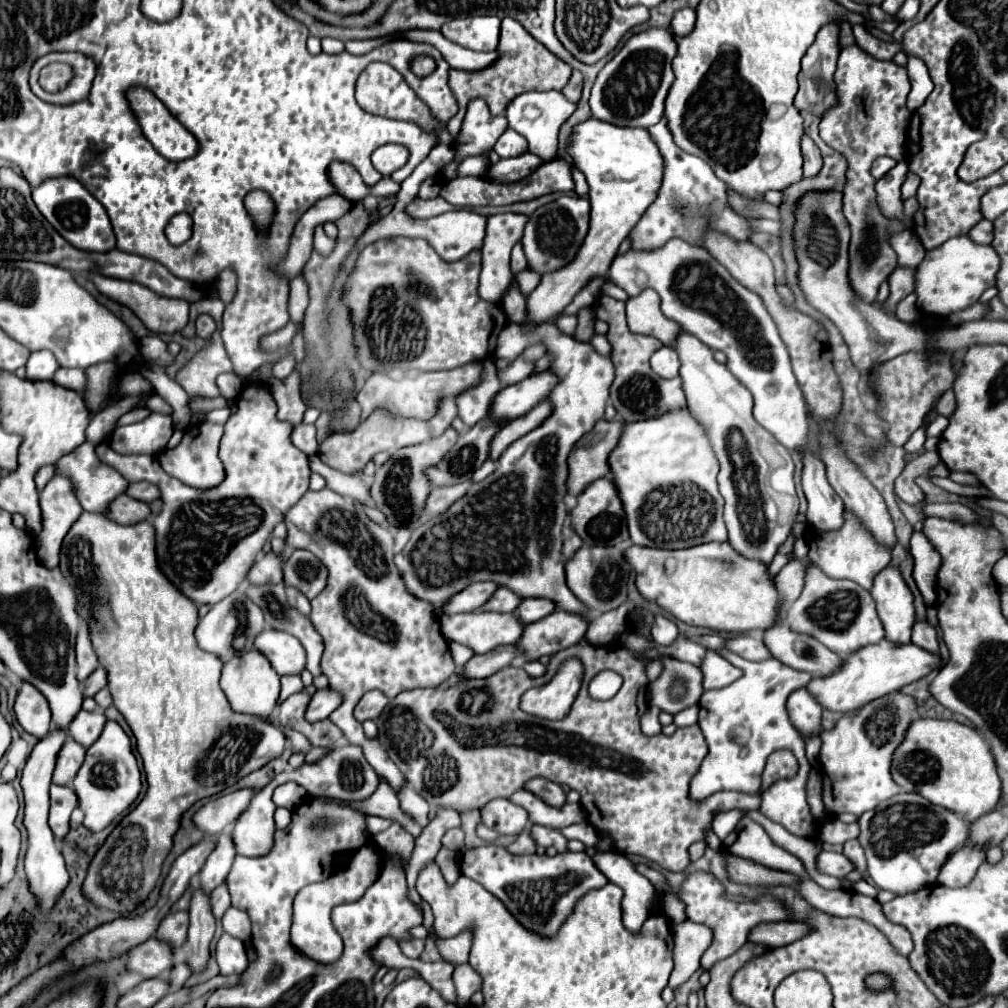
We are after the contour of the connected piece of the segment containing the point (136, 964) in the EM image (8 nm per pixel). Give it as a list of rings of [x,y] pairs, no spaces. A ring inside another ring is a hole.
[[[155,937],[133,949],[127,961],[127,969],[139,973],[143,979],[167,977],[171,967],[173,967],[173,949]]]

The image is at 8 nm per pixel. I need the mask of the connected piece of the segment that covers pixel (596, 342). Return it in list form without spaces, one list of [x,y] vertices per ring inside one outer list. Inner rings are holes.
[[[595,333],[595,335],[591,338],[591,344],[599,354],[610,356],[611,345],[607,341],[606,335]]]

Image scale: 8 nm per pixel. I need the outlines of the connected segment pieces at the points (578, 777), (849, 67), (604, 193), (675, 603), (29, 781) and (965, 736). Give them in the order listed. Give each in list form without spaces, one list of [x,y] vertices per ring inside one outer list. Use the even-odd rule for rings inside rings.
[[[583,637],[579,643],[575,643],[575,645],[567,647],[567,649],[561,649],[561,653],[551,655],[545,675],[543,675],[543,677],[537,677],[537,679],[529,677],[529,675],[525,673],[525,669],[521,669],[521,667],[505,667],[505,669],[501,669],[499,673],[495,673],[495,675],[491,675],[491,677],[485,677],[485,679],[465,679],[461,673],[455,673],[455,675],[451,675],[447,681],[443,681],[443,685],[425,687],[425,689],[413,689],[413,691],[407,691],[407,697],[405,697],[405,693],[399,693],[399,697],[391,699],[389,705],[387,705],[387,709],[383,709],[383,713],[381,713],[379,719],[377,719],[377,727],[379,727],[377,739],[379,739],[379,743],[383,745],[383,749],[387,751],[389,759],[391,759],[391,761],[401,769],[401,773],[407,777],[407,781],[411,783],[411,787],[413,787],[419,795],[423,795],[429,803],[439,803],[441,807],[449,807],[449,809],[455,809],[455,811],[481,809],[483,805],[487,805],[489,801],[493,801],[493,799],[497,799],[497,797],[511,797],[511,795],[513,795],[517,789],[521,789],[529,779],[533,779],[533,777],[545,777],[545,779],[549,779],[549,781],[553,781],[553,783],[559,783],[559,785],[565,783],[567,787],[577,789],[577,791],[581,793],[581,805],[583,805],[583,809],[587,811],[589,823],[591,823],[597,831],[611,835],[611,837],[615,839],[615,847],[617,847],[623,855],[627,855],[627,853],[629,853],[629,855],[641,855],[641,857],[645,857],[645,859],[651,859],[651,861],[659,863],[659,865],[661,865],[663,869],[667,869],[667,871],[683,871],[683,869],[689,865],[689,853],[687,853],[689,845],[703,839],[705,829],[711,827],[711,819],[713,819],[715,811],[719,813],[719,811],[729,811],[729,809],[747,809],[747,811],[749,811],[749,809],[759,809],[759,805],[761,805],[761,793],[749,795],[749,793],[737,793],[737,791],[717,791],[717,793],[713,793],[711,797],[707,797],[707,799],[701,801],[701,803],[695,803],[695,801],[691,801],[691,799],[687,797],[687,795],[689,795],[689,781],[691,781],[693,775],[699,771],[699,765],[701,765],[701,761],[703,761],[705,755],[707,755],[707,743],[705,743],[705,737],[703,737],[699,725],[691,725],[691,729],[679,729],[679,733],[673,733],[671,737],[667,737],[667,735],[645,737],[645,735],[641,733],[641,729],[639,729],[639,717],[641,717],[641,713],[643,713],[645,707],[647,707],[647,701],[645,701],[645,687],[647,687],[647,683],[649,683],[649,679],[647,679],[647,675],[645,675],[647,663],[649,663],[649,657],[639,659],[639,655],[633,653],[633,651],[629,651],[627,647],[621,647],[621,645],[591,645],[591,643]],[[573,655],[579,657],[579,659],[583,661],[583,665],[585,665],[585,677],[583,677],[581,691],[579,691],[579,695],[577,695],[577,699],[575,699],[573,709],[569,711],[569,715],[567,715],[565,719],[561,719],[561,721],[545,721],[545,719],[541,719],[541,717],[533,717],[533,715],[523,713],[523,711],[519,709],[521,695],[523,695],[527,689],[535,687],[535,685],[545,685],[547,681],[551,681],[553,675],[557,673],[559,665],[561,665],[567,657],[573,657]],[[603,669],[611,669],[611,671],[619,673],[619,675],[623,677],[623,687],[619,689],[619,693],[617,693],[613,699],[595,701],[595,699],[589,697],[587,687],[589,687],[589,681],[591,681],[599,671],[603,671]]]
[[[857,45],[841,49],[837,71],[835,71],[839,105],[827,111],[819,123],[821,139],[835,151],[843,153],[849,161],[847,185],[843,191],[843,215],[851,227],[849,245],[849,277],[851,285],[863,301],[873,301],[877,297],[879,285],[895,265],[895,251],[887,243],[887,233],[903,231],[903,223],[897,219],[887,219],[881,215],[875,201],[875,179],[869,169],[873,161],[881,155],[905,157],[905,139],[911,113],[905,107],[911,83],[907,79],[907,69],[897,67],[893,61],[877,61]]]
[[[589,119],[573,129],[567,149],[579,171],[587,177],[591,199],[591,223],[577,257],[563,269],[541,277],[539,285],[527,297],[527,325],[555,321],[557,315],[573,301],[575,293],[595,275],[607,275],[621,241],[629,235],[647,207],[657,199],[663,181],[663,157],[647,129],[617,127],[605,121]]]
[[[705,543],[683,551],[667,551],[667,549],[647,549],[647,547],[629,547],[625,553],[631,567],[637,571],[637,589],[639,593],[655,601],[659,607],[675,615],[687,625],[707,627],[713,631],[725,633],[747,633],[751,629],[771,629],[779,619],[779,591],[775,587],[773,577],[769,575],[769,567],[761,561],[741,557],[731,549],[729,543]]]
[[[51,729],[39,743],[33,747],[21,775],[21,787],[25,793],[25,827],[29,831],[29,847],[25,855],[25,873],[29,881],[29,889],[33,897],[39,901],[39,911],[41,913],[51,913],[55,907],[57,897],[61,897],[63,889],[69,885],[69,873],[65,869],[65,861],[59,849],[59,843],[55,841],[49,825],[47,825],[47,813],[49,813],[49,785],[51,785],[51,775],[55,769],[57,753],[63,747],[67,739],[65,729]]]
[[[915,719],[911,729],[907,729],[907,739],[895,749],[891,761],[891,777],[903,791],[915,791],[933,805],[941,805],[959,815],[965,815],[967,821],[977,821],[981,815],[997,807],[1001,797],[1001,779],[995,771],[995,761],[991,757],[987,741],[969,725],[945,719]]]

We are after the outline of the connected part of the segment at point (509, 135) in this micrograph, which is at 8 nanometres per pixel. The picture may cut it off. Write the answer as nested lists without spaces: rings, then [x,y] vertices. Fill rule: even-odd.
[[[507,129],[499,137],[499,141],[495,143],[493,149],[495,149],[495,153],[499,157],[517,157],[517,155],[521,155],[521,153],[527,151],[527,141],[525,141],[525,137],[521,137],[513,129]]]

